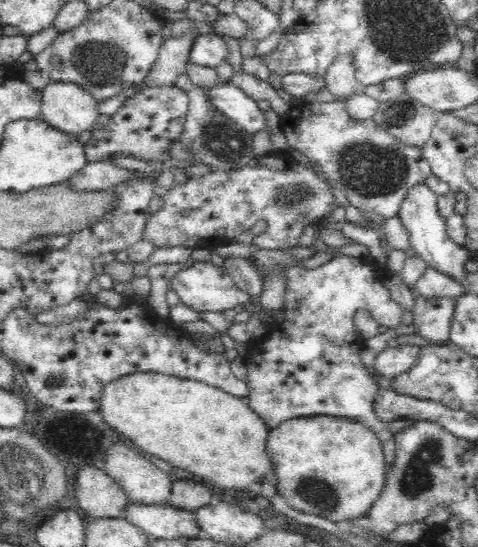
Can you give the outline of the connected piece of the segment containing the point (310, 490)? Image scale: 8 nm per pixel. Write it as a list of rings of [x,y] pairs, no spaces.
[[[315,415],[286,420],[269,430],[266,451],[278,479],[278,493],[290,507],[330,521],[360,517],[384,487],[386,465],[380,440],[354,420]]]

